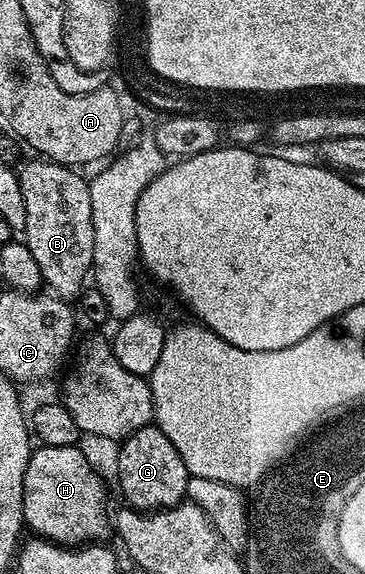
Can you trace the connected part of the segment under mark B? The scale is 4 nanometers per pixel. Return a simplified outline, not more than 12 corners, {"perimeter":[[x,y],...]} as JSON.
{"perimeter":[[44,157],[16,168],[23,242],[44,286],[80,296],[93,267],[89,179]]}

